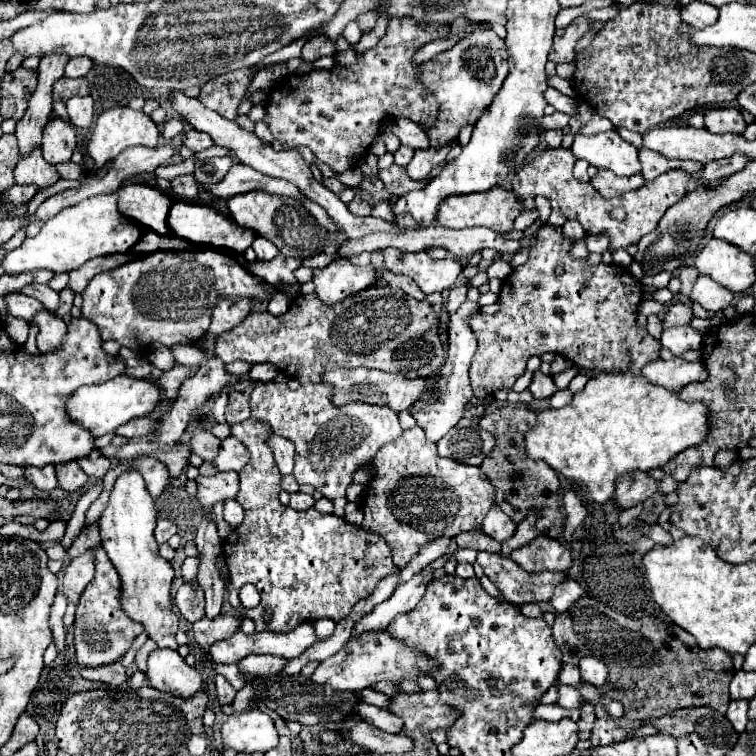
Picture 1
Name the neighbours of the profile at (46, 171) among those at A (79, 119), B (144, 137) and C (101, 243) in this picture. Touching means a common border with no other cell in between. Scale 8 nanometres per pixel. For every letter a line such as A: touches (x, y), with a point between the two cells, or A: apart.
A: apart
B: apart
C: apart

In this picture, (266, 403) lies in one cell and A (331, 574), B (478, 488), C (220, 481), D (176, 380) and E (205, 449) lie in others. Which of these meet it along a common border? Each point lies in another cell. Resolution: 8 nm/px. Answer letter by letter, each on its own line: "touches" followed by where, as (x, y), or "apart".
A: touches (262, 422)
B: touches (384, 444)
C: apart
D: apart
E: apart

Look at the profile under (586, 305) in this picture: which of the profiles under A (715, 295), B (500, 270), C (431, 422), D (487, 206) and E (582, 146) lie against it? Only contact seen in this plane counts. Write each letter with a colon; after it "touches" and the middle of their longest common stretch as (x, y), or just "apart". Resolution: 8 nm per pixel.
A: apart
B: touches (508, 274)
C: touches (475, 351)
D: apart
E: apart

